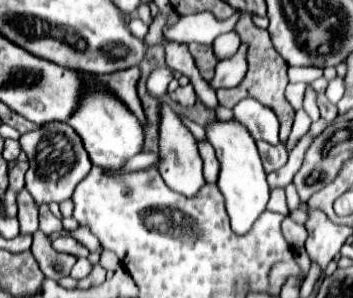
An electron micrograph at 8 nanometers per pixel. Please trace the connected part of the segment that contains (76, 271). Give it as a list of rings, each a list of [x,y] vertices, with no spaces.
[[[79,259],[71,269],[71,277],[73,279],[85,279],[91,271],[93,271],[93,265],[89,263],[89,259]]]

